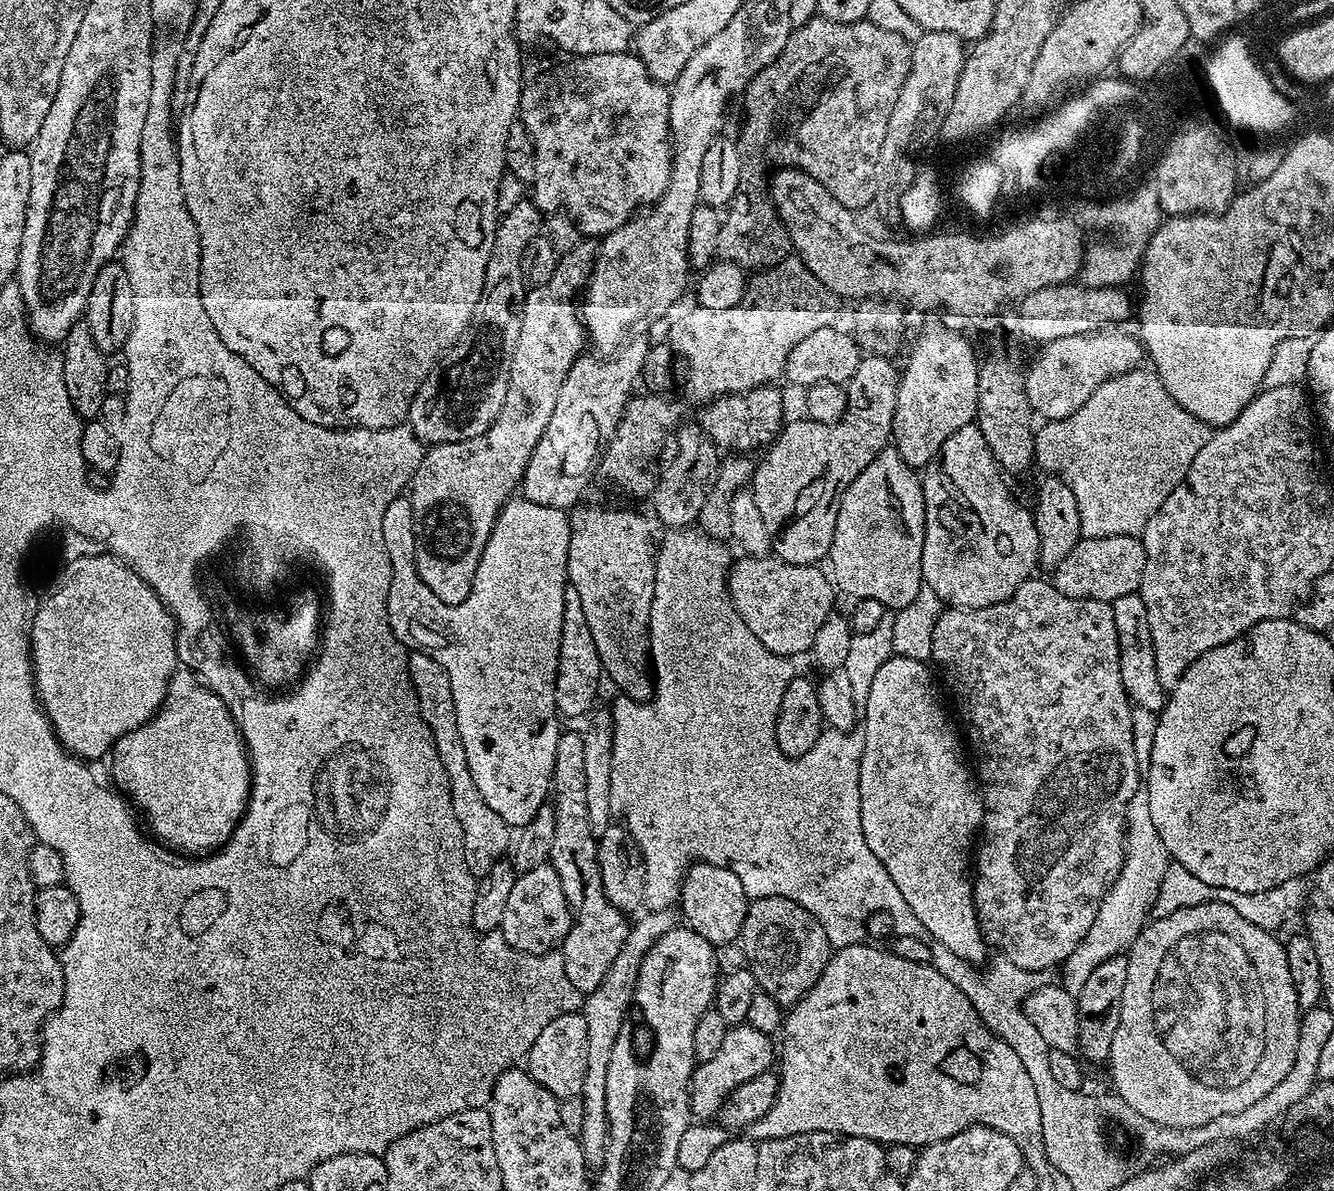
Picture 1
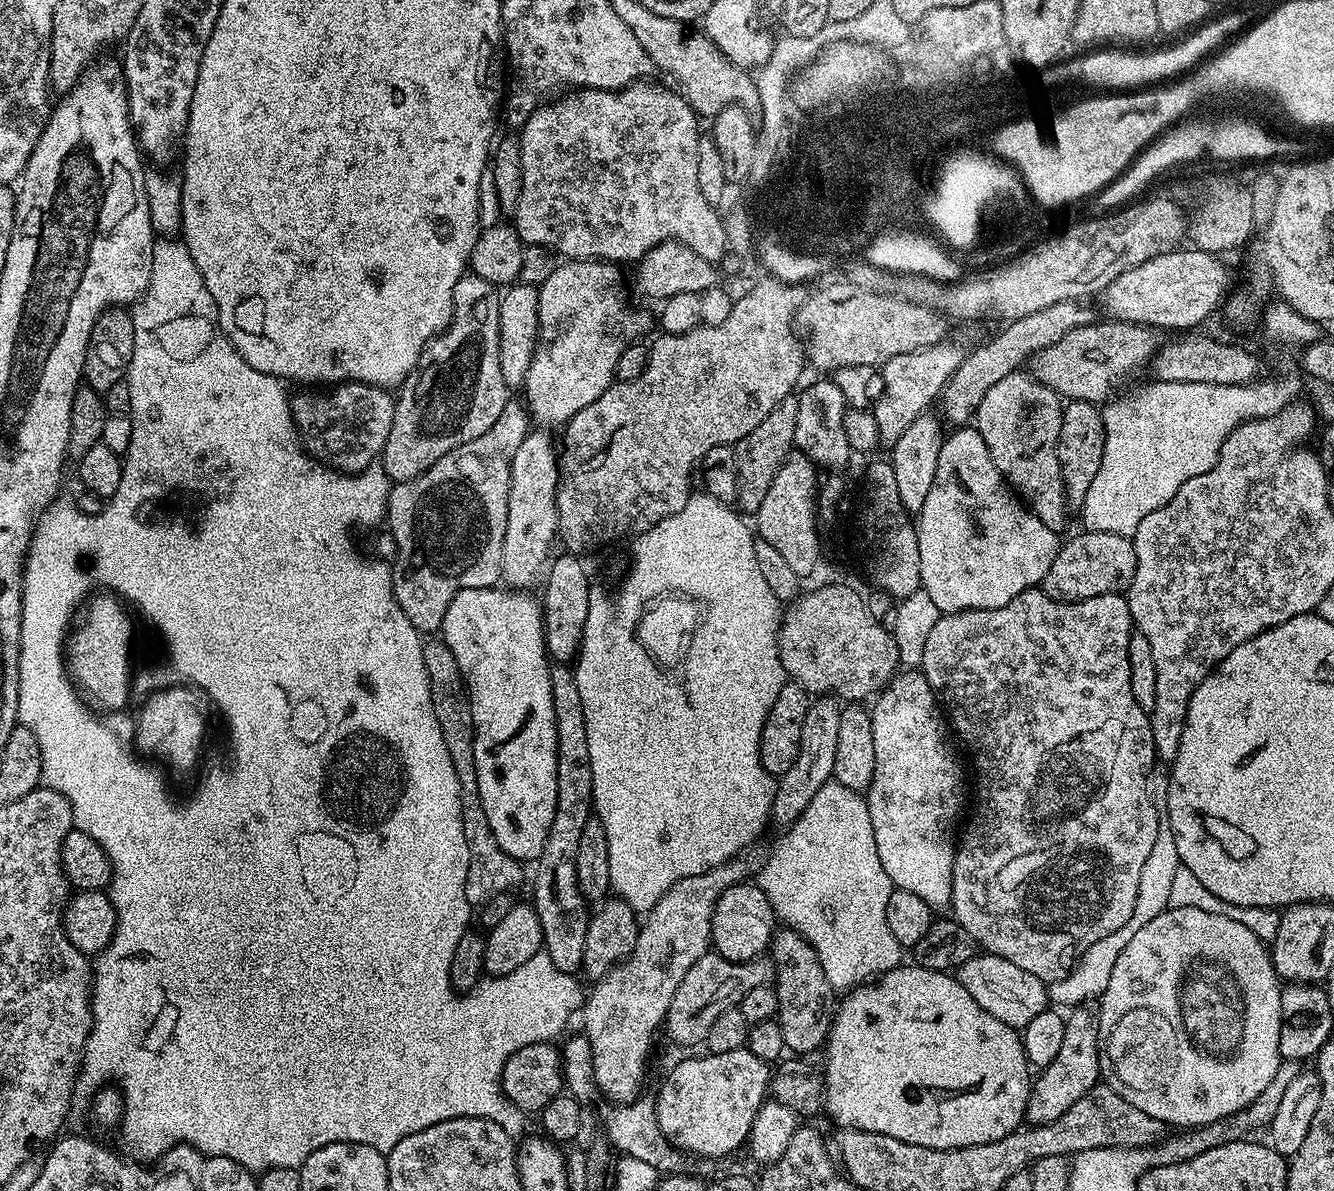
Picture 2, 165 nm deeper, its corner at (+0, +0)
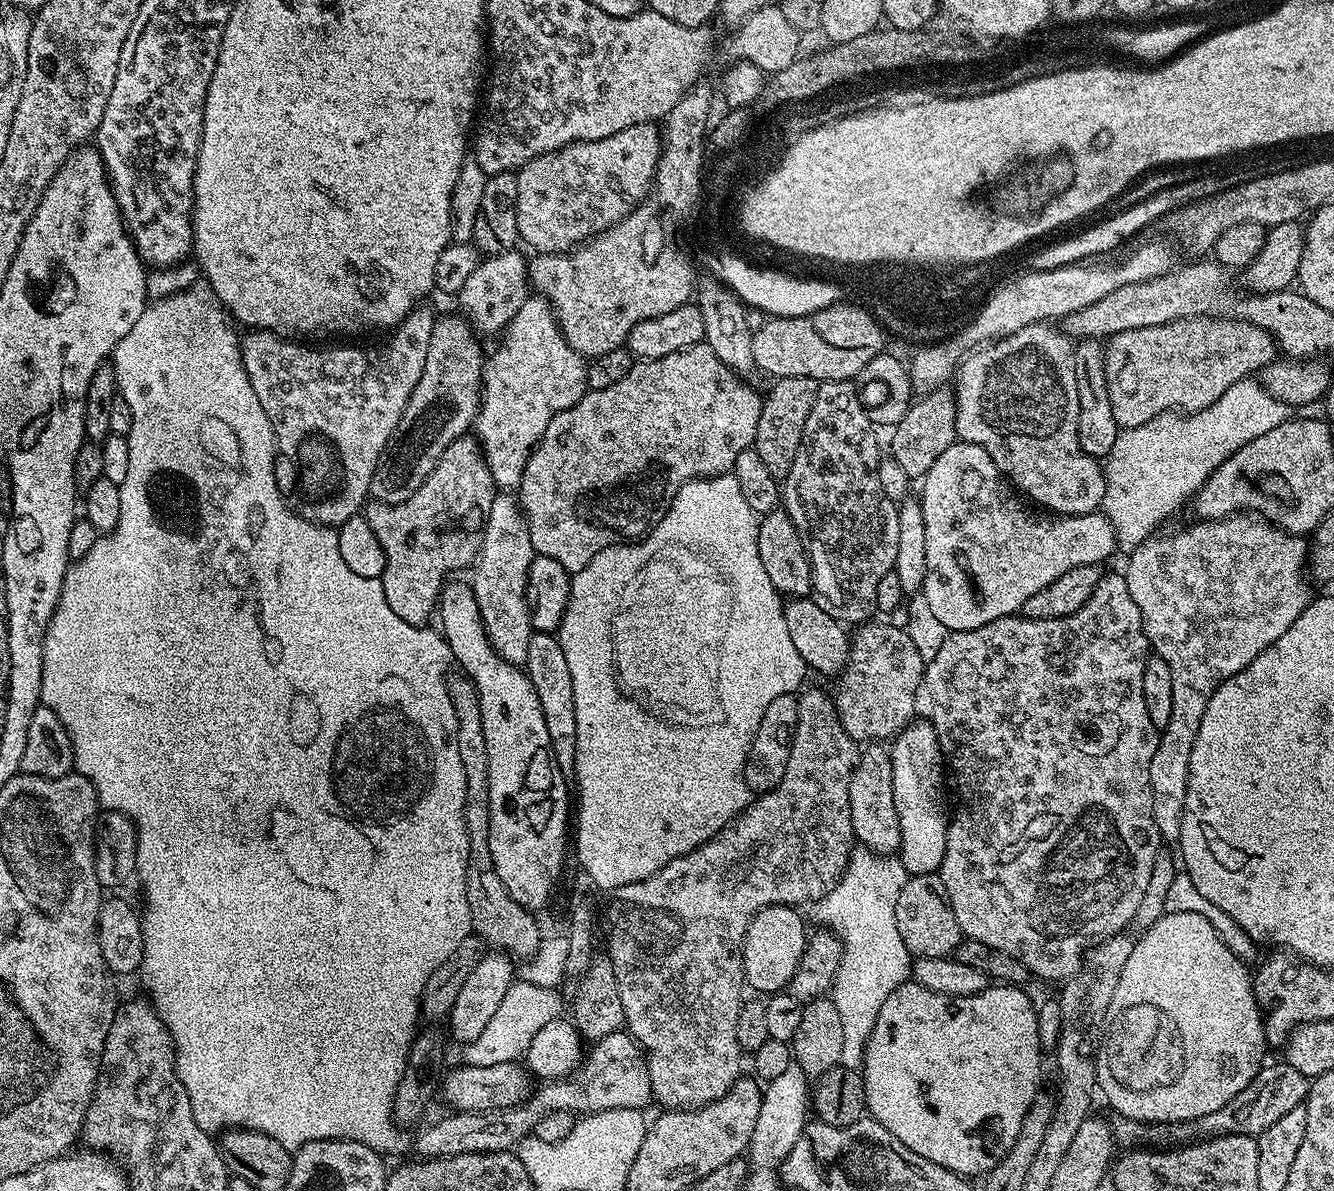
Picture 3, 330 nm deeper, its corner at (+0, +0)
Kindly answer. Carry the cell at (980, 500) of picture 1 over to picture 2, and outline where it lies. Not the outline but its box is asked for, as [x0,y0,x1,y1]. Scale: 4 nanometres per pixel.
[915,426,1062,614]

